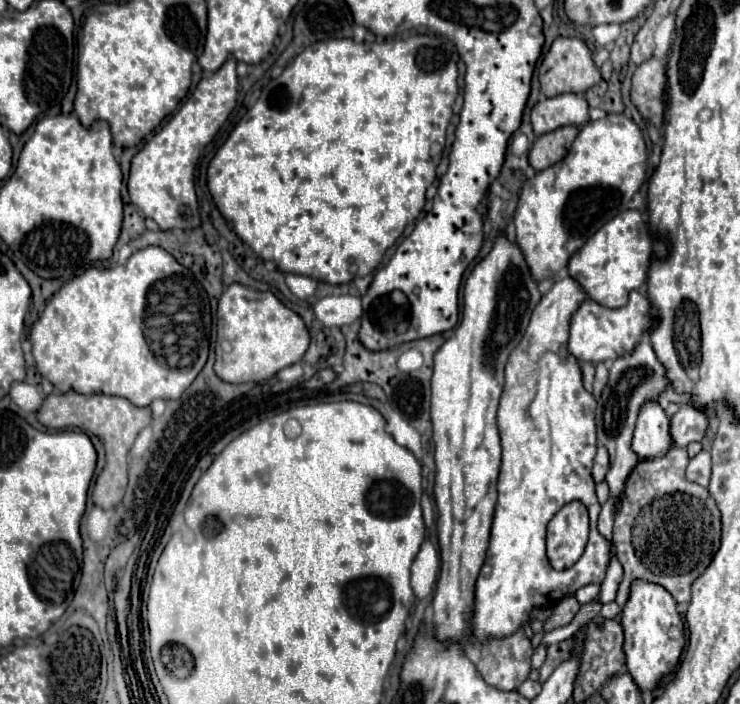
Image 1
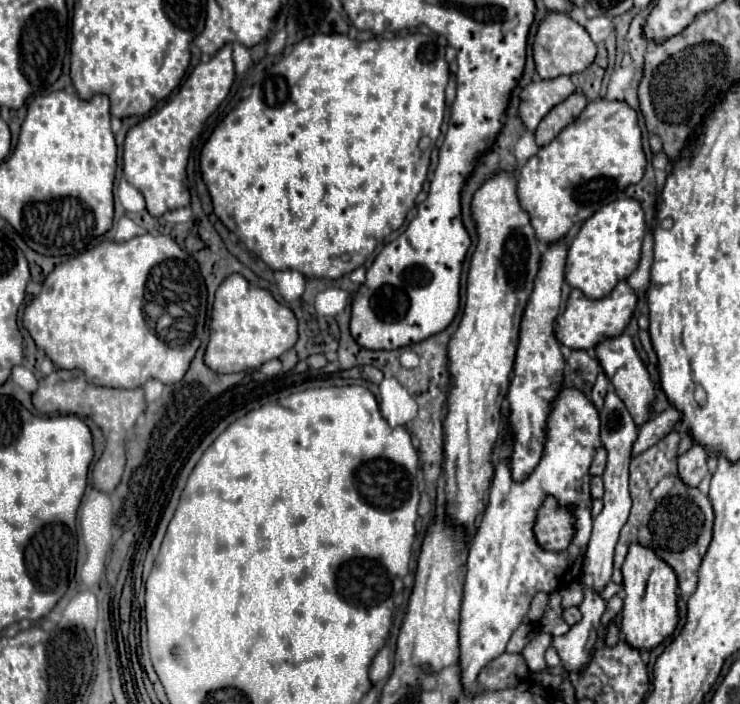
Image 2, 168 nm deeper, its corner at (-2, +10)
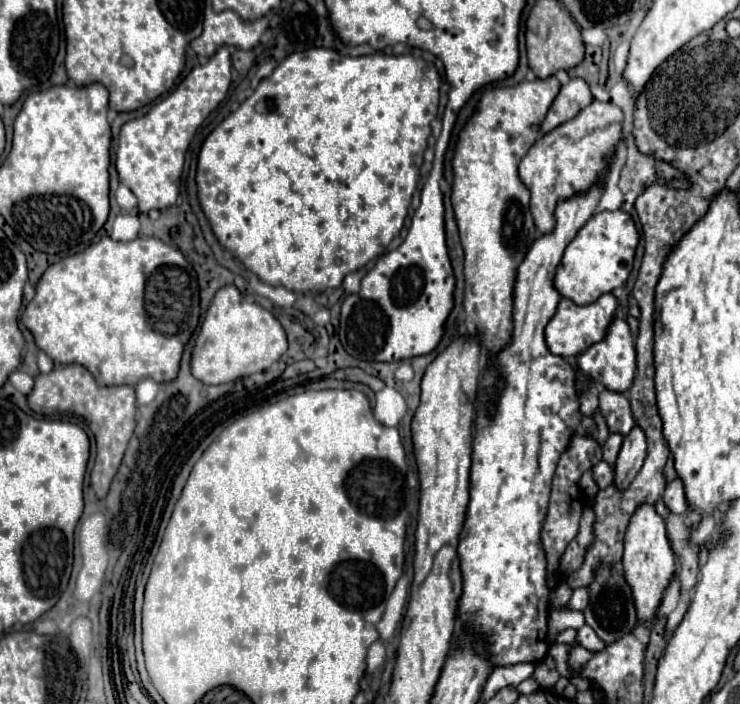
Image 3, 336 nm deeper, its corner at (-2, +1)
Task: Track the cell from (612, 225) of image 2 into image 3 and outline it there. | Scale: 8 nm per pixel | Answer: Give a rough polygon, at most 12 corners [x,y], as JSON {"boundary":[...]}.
{"boundary":[[630,213],[588,219],[556,267],[576,305],[622,287],[638,231]]}

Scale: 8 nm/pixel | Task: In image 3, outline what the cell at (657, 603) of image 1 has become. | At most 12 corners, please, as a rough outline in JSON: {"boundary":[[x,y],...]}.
{"boundary":[[638,505],[622,565],[638,621],[654,619],[676,571],[666,523]]}

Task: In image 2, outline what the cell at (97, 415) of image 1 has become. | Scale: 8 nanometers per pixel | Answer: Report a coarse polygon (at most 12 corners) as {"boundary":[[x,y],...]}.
{"boundary":[[54,370],[32,404],[42,414],[92,418],[106,450],[94,488],[114,492],[126,434],[146,408],[144,390],[98,388],[80,370]]}

